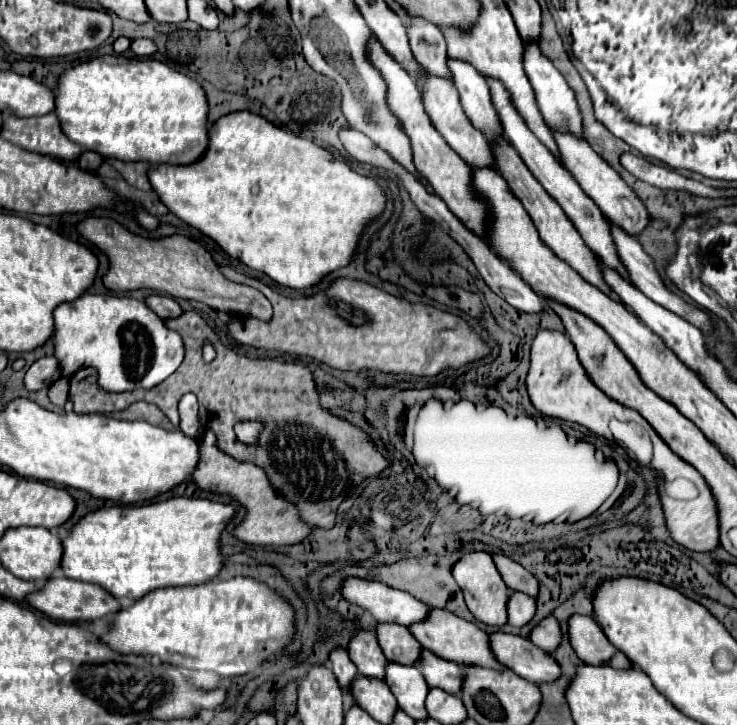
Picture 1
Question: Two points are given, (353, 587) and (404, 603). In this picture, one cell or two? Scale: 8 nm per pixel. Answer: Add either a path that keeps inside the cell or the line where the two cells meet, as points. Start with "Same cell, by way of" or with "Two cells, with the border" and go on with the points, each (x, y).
Same cell, by way of (369, 593)

